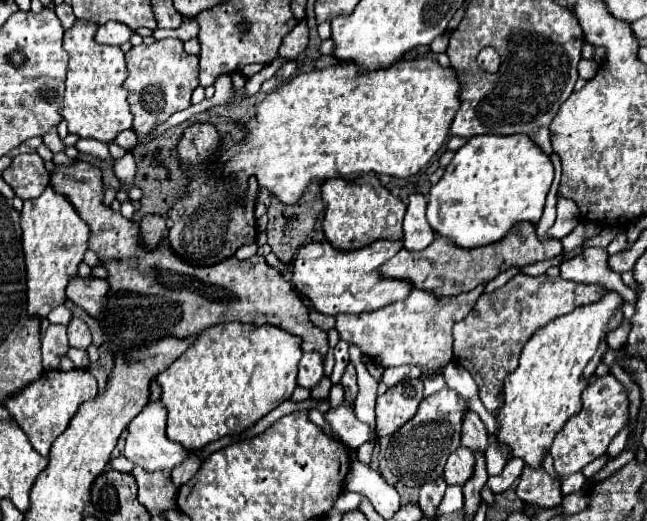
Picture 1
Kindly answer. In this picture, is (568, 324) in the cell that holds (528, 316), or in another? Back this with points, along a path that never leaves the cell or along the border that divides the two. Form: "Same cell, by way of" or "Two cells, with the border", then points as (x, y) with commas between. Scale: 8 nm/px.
Two cells, with the border (526, 344), (539, 329), (546, 327), (551, 321), (567, 315), (567, 313), (572, 313), (578, 306), (588, 305)

